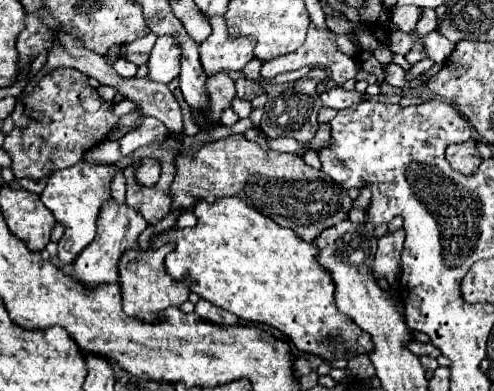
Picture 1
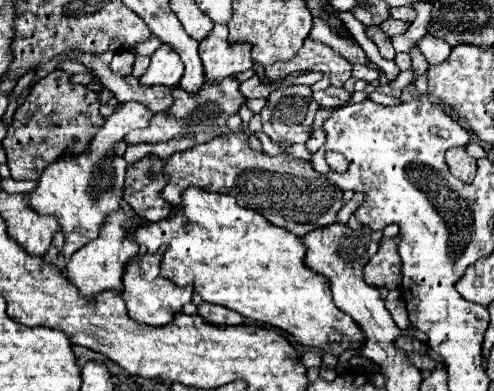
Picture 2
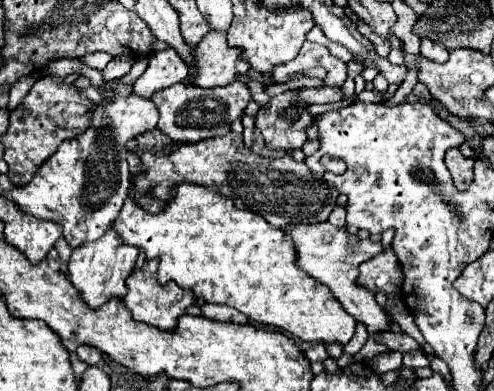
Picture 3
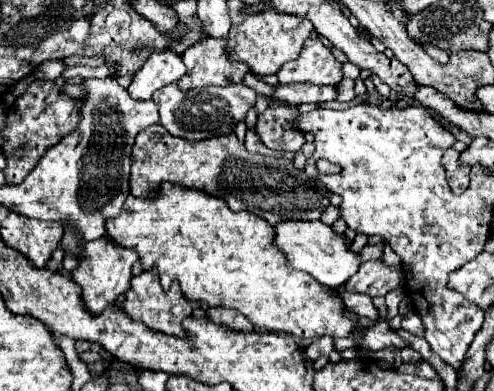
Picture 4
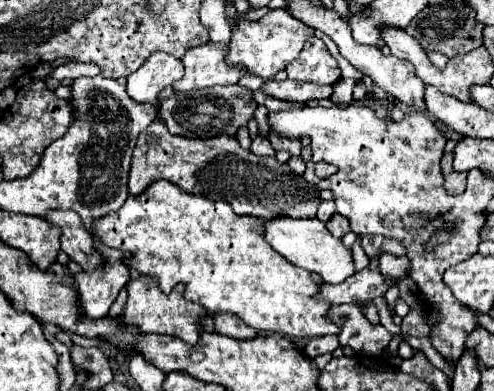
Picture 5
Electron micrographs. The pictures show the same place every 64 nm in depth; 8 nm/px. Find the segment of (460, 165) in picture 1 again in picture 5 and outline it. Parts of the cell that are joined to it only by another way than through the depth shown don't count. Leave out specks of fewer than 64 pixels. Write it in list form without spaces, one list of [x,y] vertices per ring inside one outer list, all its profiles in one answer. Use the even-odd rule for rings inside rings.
[[[452,152],[444,154],[442,158],[442,174],[444,174],[444,188],[448,194],[462,194],[466,190],[466,172],[456,172],[452,168]]]

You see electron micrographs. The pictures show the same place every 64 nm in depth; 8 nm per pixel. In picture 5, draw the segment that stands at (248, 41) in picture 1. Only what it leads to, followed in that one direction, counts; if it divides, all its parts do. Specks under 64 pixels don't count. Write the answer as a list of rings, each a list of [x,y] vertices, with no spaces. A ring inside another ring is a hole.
[[[206,42],[202,46],[194,46],[184,54],[182,64],[186,74],[172,84],[176,92],[190,92],[192,88],[216,84],[236,84],[244,74],[244,68],[236,68],[226,62],[226,44]]]

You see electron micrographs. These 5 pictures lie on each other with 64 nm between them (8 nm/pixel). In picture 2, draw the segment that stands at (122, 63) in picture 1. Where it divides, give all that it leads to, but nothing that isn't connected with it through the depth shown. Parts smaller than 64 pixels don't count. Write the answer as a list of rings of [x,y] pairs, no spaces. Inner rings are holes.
[[[116,52],[110,62],[110,68],[122,76],[128,76],[132,72],[132,64],[134,64],[132,52]]]

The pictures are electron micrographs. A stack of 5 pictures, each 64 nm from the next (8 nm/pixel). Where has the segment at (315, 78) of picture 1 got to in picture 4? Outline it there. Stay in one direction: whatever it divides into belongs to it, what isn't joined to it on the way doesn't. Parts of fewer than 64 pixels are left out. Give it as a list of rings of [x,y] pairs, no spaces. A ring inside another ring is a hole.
[[[284,100],[278,106],[268,106],[256,122],[256,134],[270,150],[290,150],[298,152],[302,148],[304,134],[292,128],[292,120],[300,116],[298,106],[286,104]]]

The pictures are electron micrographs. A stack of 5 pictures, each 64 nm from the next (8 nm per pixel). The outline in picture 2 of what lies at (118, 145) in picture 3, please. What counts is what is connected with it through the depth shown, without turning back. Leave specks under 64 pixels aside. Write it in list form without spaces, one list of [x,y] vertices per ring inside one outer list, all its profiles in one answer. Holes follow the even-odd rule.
[[[126,102],[120,106],[112,116],[106,118],[104,126],[96,132],[94,140],[80,156],[64,156],[62,160],[50,164],[40,182],[36,192],[30,194],[30,204],[36,208],[38,214],[52,214],[56,216],[62,232],[64,232],[64,248],[62,256],[70,258],[76,250],[92,240],[94,232],[100,232],[104,218],[120,208],[124,176],[126,176],[126,162],[124,158],[112,156],[114,144],[122,142],[130,130],[148,128],[150,118],[154,114],[138,102]]]

